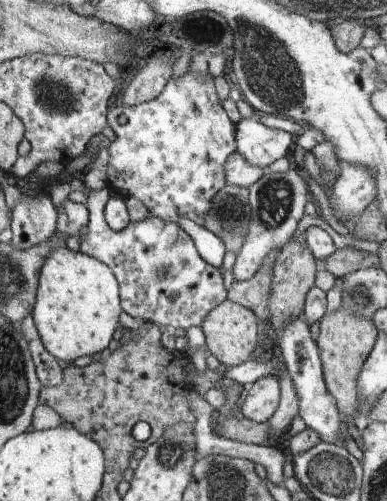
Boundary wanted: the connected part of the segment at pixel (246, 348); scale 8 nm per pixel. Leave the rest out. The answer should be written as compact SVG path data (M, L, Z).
M226 299L210 310L208 316L200 326L205 334L208 351L216 356L224 368L240 366L251 358L252 352L258 345L258 326L261 322L252 312L252 309L240 306Z

